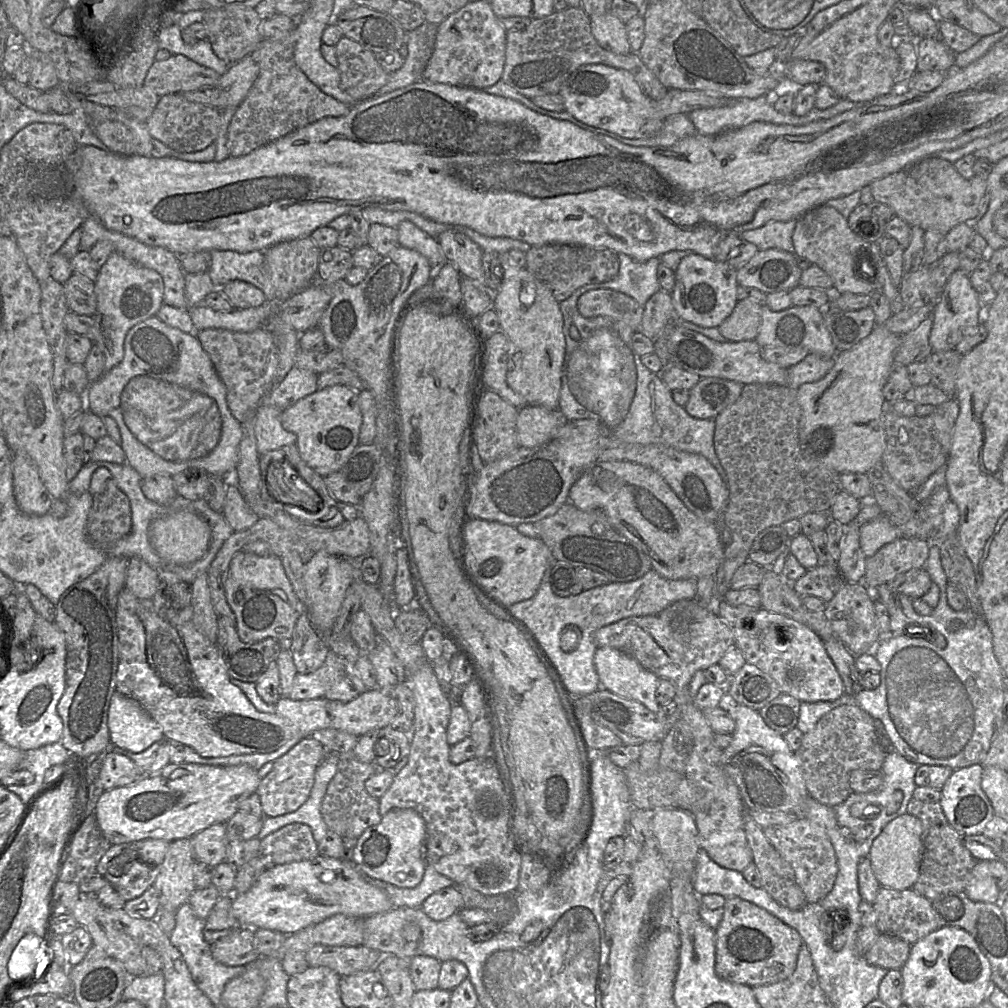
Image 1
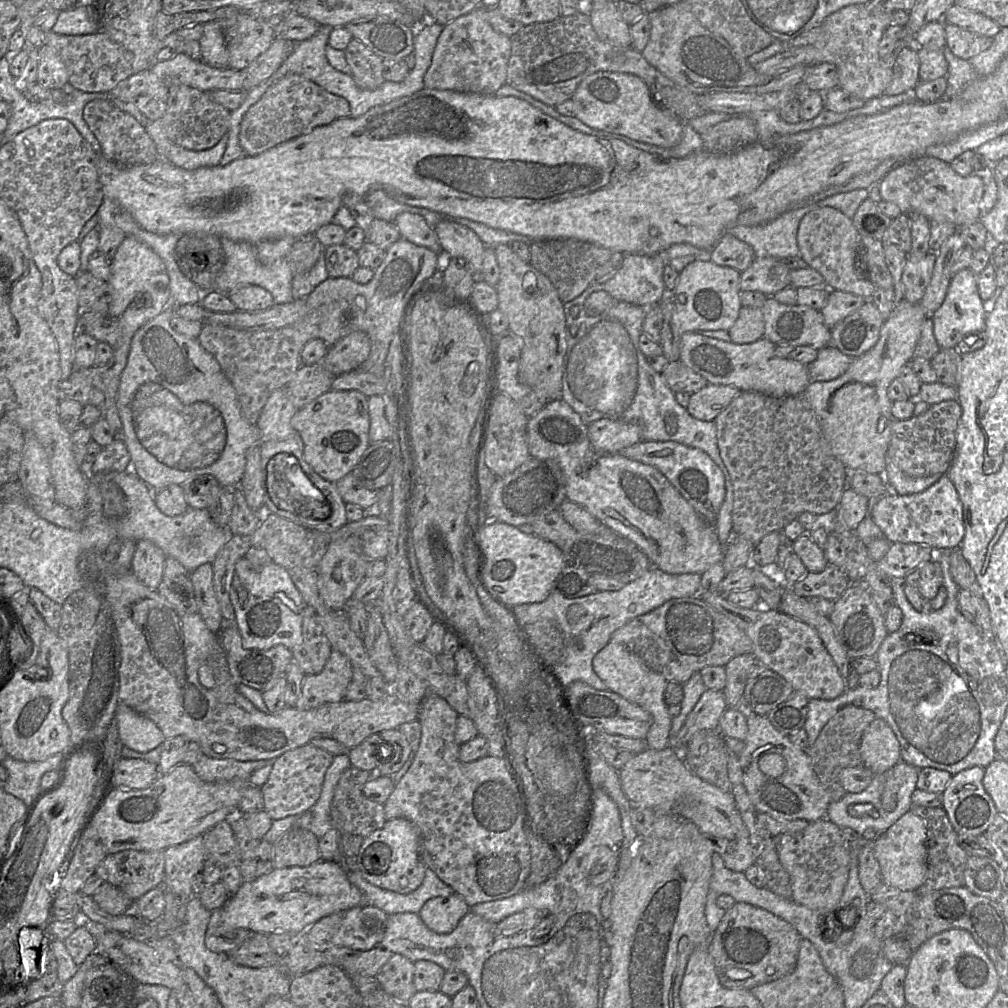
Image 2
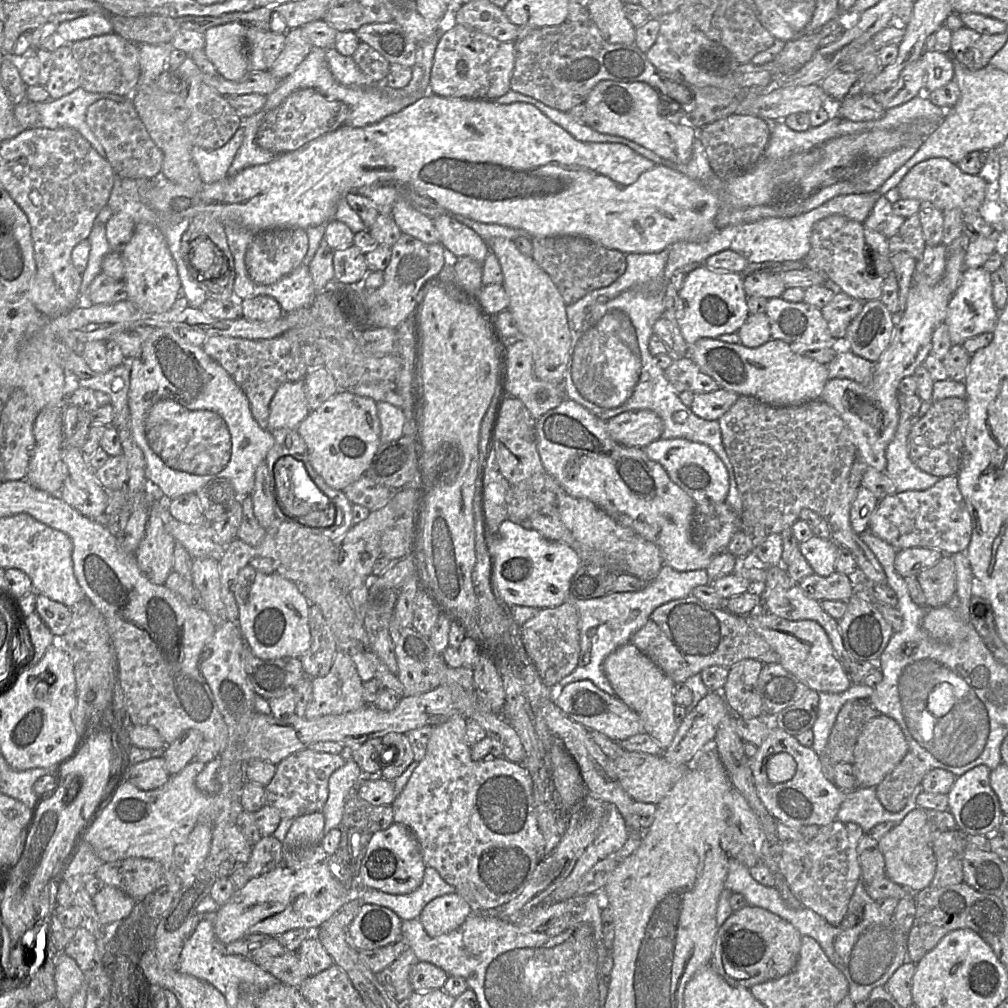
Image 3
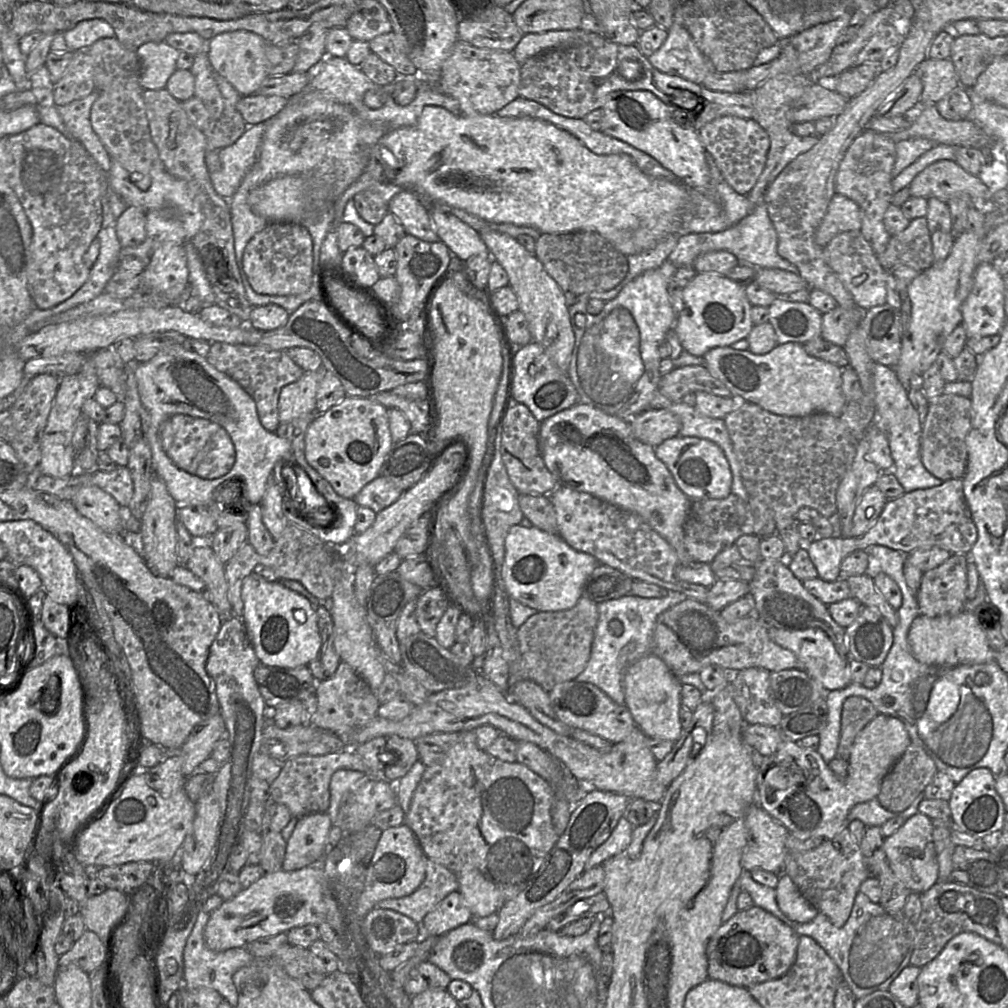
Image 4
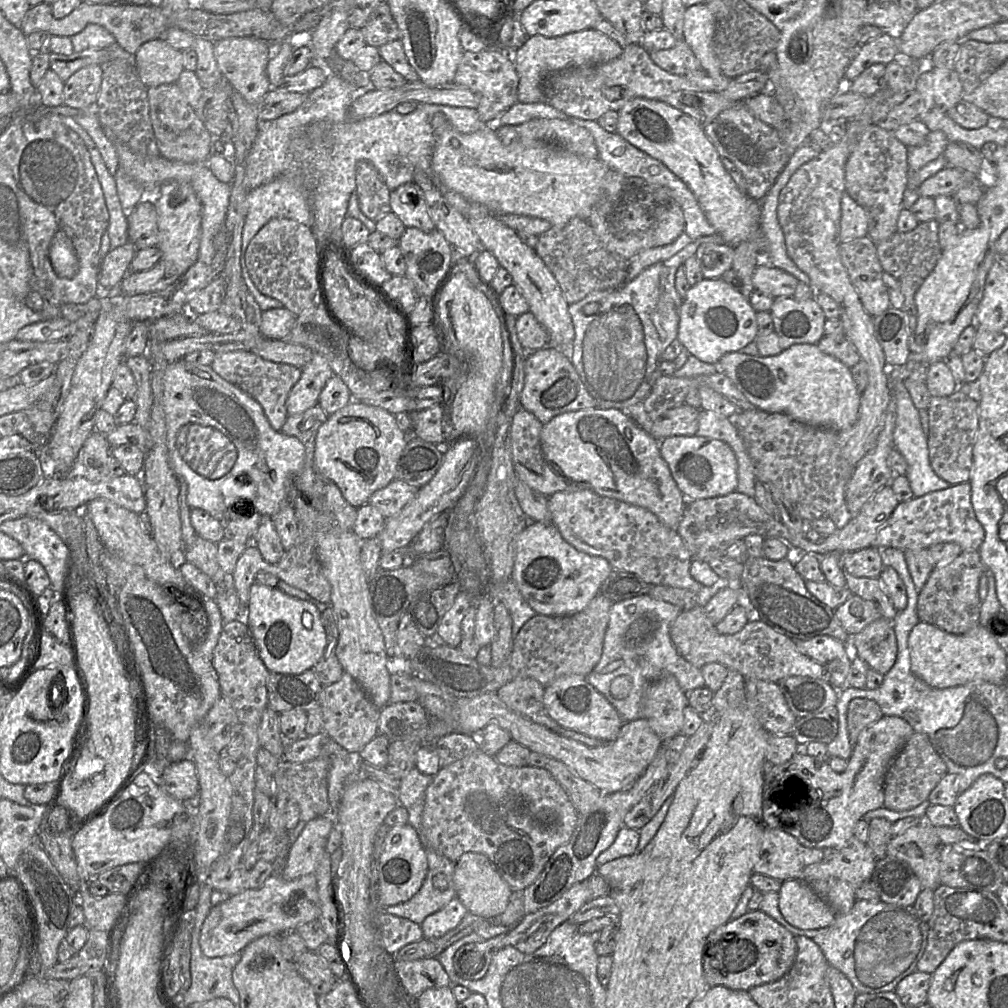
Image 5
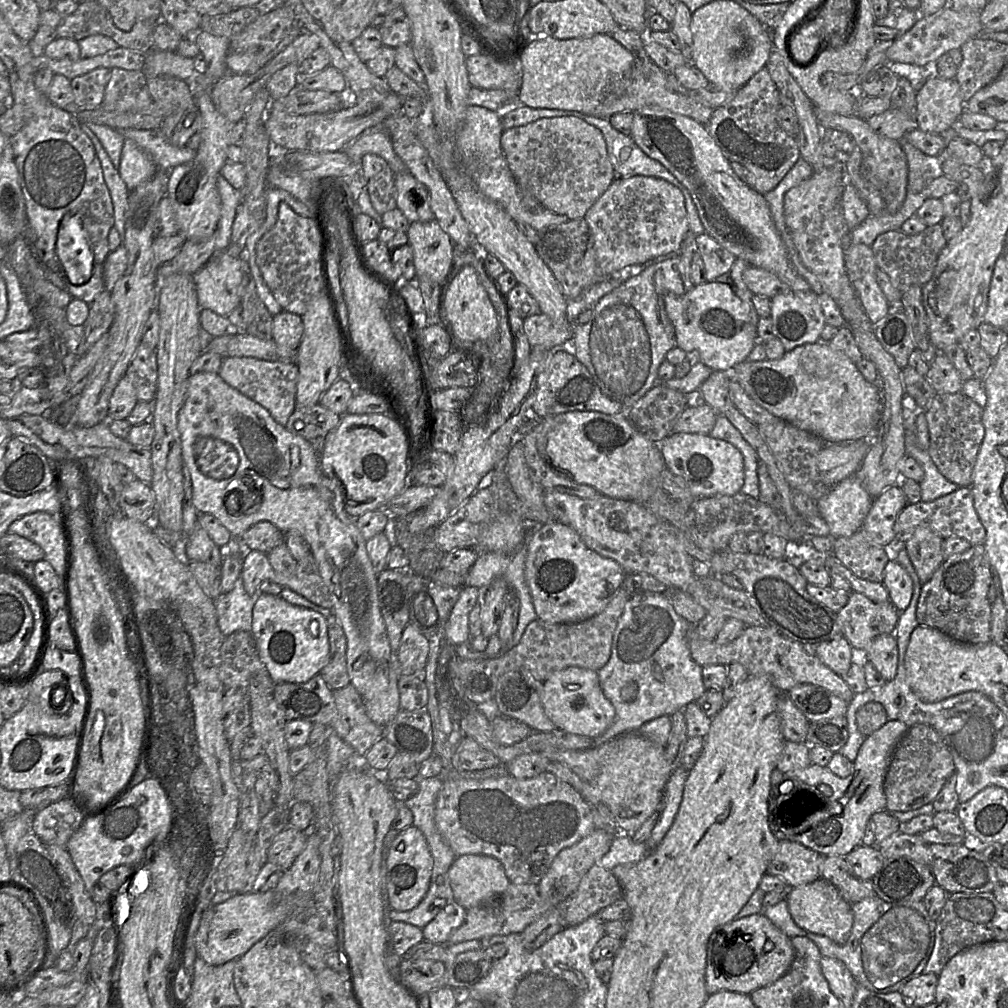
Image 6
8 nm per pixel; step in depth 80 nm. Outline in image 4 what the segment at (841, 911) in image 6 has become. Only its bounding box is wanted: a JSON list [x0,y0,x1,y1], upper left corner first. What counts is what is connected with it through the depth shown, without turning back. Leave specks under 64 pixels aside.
[776,874,819,923]

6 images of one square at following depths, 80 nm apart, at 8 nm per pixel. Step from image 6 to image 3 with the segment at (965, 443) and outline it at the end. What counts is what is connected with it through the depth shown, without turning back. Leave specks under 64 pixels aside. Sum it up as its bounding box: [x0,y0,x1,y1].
[908,398,968,476]

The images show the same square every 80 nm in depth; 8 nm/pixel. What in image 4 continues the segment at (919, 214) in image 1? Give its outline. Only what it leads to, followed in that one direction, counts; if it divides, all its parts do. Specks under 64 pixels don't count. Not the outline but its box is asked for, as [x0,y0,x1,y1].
[908,160,989,208]

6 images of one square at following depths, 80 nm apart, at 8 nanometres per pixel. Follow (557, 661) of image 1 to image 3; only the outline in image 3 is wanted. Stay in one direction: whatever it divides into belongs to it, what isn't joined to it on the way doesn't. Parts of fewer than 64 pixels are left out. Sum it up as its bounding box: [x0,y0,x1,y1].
[551,565,710,696]

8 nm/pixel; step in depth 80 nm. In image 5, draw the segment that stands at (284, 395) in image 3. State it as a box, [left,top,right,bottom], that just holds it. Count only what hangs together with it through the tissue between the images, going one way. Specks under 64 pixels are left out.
[286,352,333,416]

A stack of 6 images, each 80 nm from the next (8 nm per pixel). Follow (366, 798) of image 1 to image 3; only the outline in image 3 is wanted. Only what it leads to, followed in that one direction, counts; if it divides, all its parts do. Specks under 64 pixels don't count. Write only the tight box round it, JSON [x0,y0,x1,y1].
[341,784,394,833]

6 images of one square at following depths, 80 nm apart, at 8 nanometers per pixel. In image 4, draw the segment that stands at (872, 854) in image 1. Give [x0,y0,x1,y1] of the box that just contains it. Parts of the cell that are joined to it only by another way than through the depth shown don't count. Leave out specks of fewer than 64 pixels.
[883,812,938,894]

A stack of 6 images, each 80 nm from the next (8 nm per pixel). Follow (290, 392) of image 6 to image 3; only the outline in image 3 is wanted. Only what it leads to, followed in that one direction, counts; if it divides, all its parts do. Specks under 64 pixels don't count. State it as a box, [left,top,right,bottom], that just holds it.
[202,327,307,430]

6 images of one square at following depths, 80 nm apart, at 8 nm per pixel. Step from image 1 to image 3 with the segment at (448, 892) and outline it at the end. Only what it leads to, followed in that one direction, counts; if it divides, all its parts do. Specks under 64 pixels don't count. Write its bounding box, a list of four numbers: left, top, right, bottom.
[419,892,471,937]

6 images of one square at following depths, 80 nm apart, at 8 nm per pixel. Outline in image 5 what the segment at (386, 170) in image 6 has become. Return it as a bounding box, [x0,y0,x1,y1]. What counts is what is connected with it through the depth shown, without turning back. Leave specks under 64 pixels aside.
[357,160,391,221]

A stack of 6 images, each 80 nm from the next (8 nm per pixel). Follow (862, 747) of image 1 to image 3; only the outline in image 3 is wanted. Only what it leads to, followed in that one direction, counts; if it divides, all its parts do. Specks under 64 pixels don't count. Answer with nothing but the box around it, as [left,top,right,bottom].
[820,699,880,783]

